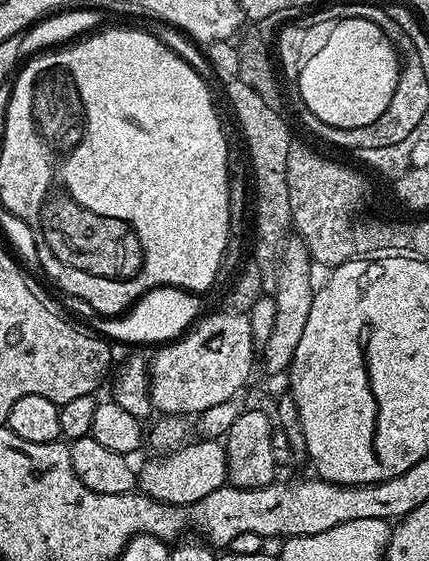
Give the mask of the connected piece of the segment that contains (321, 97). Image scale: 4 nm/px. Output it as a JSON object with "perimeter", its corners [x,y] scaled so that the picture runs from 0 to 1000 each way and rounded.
{"perimeter":[[[797,32],[760,64],[760,73],[716,98],[704,121],[690,132],[695,164],[704,169],[711,198],[725,200],[746,217],[776,228],[837,228],[858,225],[858,217],[876,217],[895,196],[904,196],[904,182],[914,182],[914,160],[923,160],[932,109],[916,78],[895,61],[890,48],[876,39],[848,32]]]}

